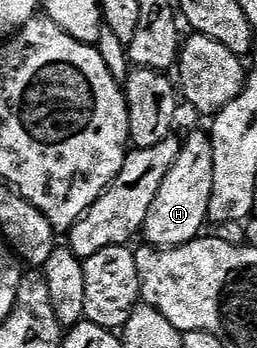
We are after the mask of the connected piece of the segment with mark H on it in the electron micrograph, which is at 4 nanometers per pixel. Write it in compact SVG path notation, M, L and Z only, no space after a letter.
M197 132L184 139L174 168L166 175L161 190L155 199L152 216L144 224L144 237L154 247L175 247L187 244L199 238L204 231L205 222L210 219L211 201L213 201L219 180L219 160L217 148L203 132Z

